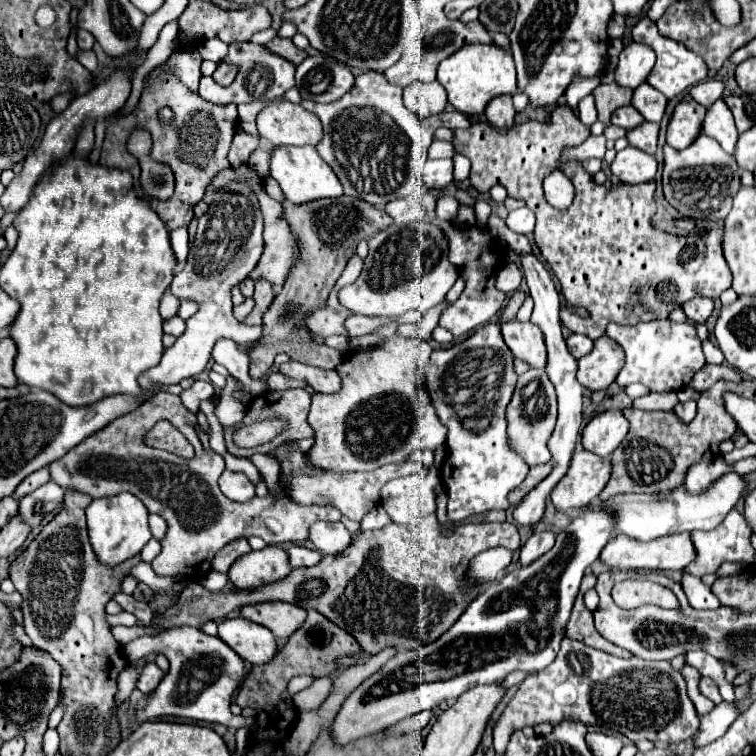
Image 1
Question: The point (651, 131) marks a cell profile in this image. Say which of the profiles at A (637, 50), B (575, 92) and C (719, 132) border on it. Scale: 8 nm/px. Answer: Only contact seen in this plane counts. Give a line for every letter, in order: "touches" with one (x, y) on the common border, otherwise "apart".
A: apart
B: apart
C: apart

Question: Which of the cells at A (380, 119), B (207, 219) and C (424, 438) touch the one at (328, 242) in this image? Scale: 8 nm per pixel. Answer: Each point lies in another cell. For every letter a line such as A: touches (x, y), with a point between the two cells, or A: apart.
A: touches (363, 200)
B: touches (260, 335)
C: touches (341, 363)

